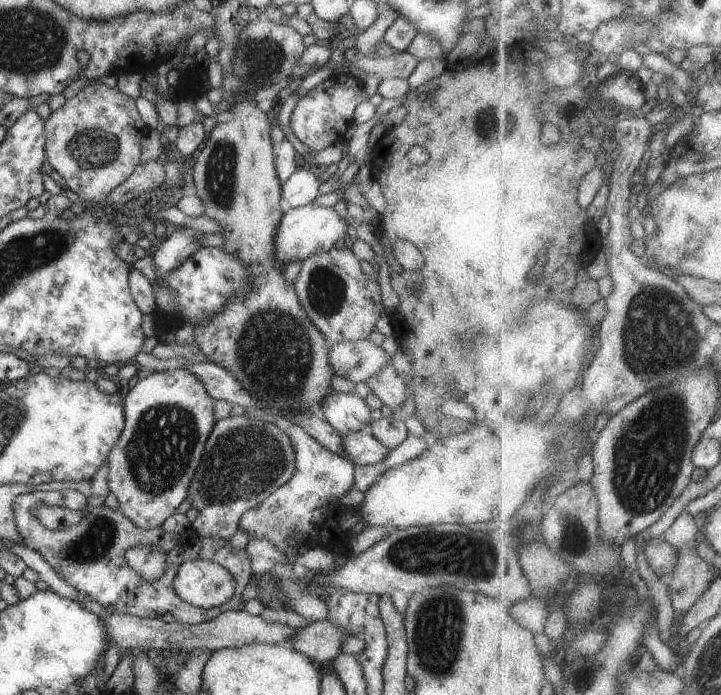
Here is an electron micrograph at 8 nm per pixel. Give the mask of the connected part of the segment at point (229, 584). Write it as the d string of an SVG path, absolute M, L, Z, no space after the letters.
M204 559L183 562L173 583L182 600L203 609L222 606L237 592L232 573L221 564Z

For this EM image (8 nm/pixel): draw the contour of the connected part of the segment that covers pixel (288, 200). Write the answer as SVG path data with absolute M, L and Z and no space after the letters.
M301 165L281 186L281 208L285 211L294 207L311 204L320 196L318 187L322 182L316 176L316 170L306 170Z

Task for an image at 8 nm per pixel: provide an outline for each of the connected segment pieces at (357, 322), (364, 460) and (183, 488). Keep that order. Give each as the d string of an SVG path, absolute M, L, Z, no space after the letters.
M344 245L305 258L293 287L302 310L325 336L328 348L342 341L368 339L381 313L387 312L382 304L376 274L372 278L365 275L360 269L360 260Z
M362 431L349 432L341 435L343 454L350 459L354 466L375 465L388 453L386 448L374 435L367 435Z
M187 368L167 369L151 372L136 382L134 387L123 392L125 427L109 452L108 488L118 500L119 510L138 528L160 527L164 520L176 513L176 509L187 498L190 480L201 463L205 442L214 426L214 404L204 383Z

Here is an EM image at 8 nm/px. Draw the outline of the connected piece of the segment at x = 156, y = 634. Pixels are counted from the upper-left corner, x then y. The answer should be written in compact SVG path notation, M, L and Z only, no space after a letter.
M244 609L241 611L229 610L219 614L212 620L197 625L188 623L165 623L161 619L145 619L134 615L112 613L101 618L105 626L107 638L116 643L123 650L133 650L134 654L146 649L173 649L194 650L207 648L212 652L220 649L231 649L251 644L285 644L298 629L291 628L287 624L272 624L266 622L260 615L251 615Z

